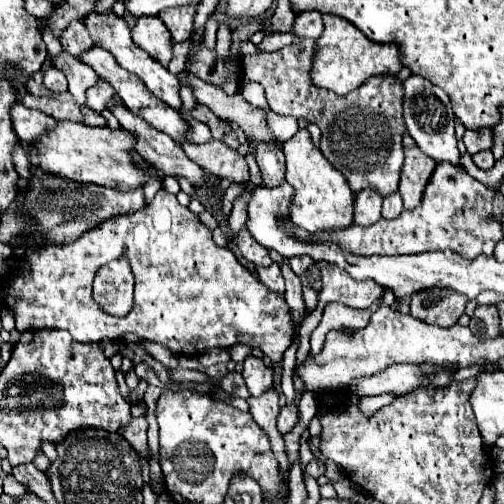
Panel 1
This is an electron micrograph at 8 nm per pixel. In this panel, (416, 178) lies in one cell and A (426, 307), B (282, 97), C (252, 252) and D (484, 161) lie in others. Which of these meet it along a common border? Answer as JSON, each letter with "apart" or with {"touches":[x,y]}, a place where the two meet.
{"A":"apart","B":{"touches":[402,162]},"C":"apart","D":"apart"}

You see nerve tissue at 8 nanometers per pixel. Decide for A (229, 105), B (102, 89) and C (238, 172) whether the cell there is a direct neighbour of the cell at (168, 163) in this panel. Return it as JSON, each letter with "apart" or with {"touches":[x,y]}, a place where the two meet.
{"A":"apart","B":{"touches":[108,102]},"C":{"touches":[194,161]}}

